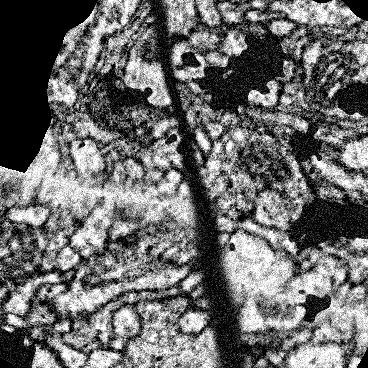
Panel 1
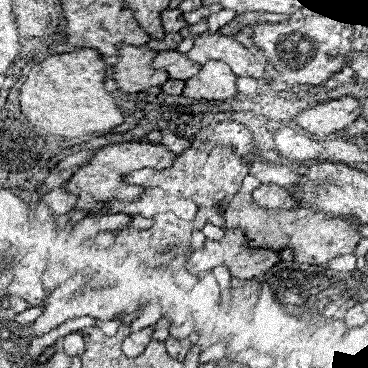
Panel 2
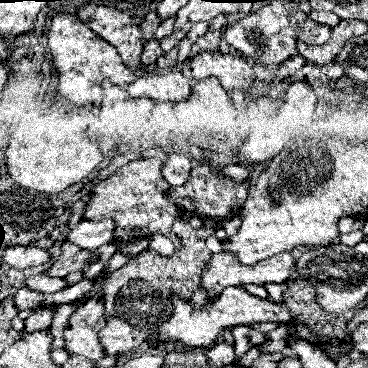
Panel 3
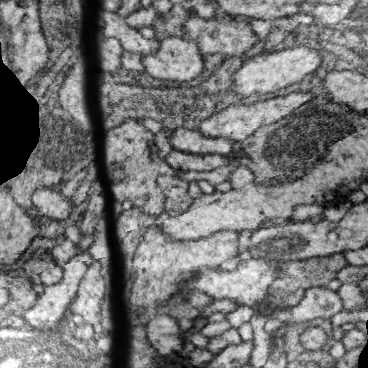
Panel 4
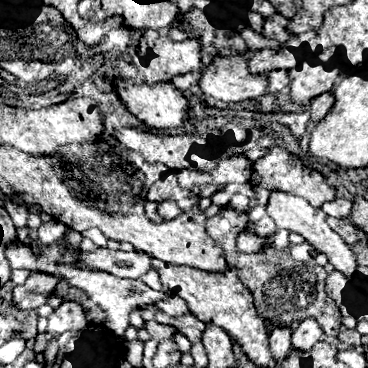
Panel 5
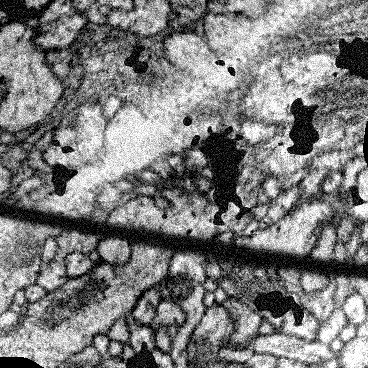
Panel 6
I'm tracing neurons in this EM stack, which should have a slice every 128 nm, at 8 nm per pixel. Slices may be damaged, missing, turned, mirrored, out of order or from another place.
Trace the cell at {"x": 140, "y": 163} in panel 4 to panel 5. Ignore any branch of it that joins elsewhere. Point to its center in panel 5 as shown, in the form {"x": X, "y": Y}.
{"x": 278, "y": 170}

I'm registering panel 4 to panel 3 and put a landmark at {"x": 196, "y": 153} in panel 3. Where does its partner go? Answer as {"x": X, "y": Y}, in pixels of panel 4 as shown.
{"x": 184, "y": 123}

